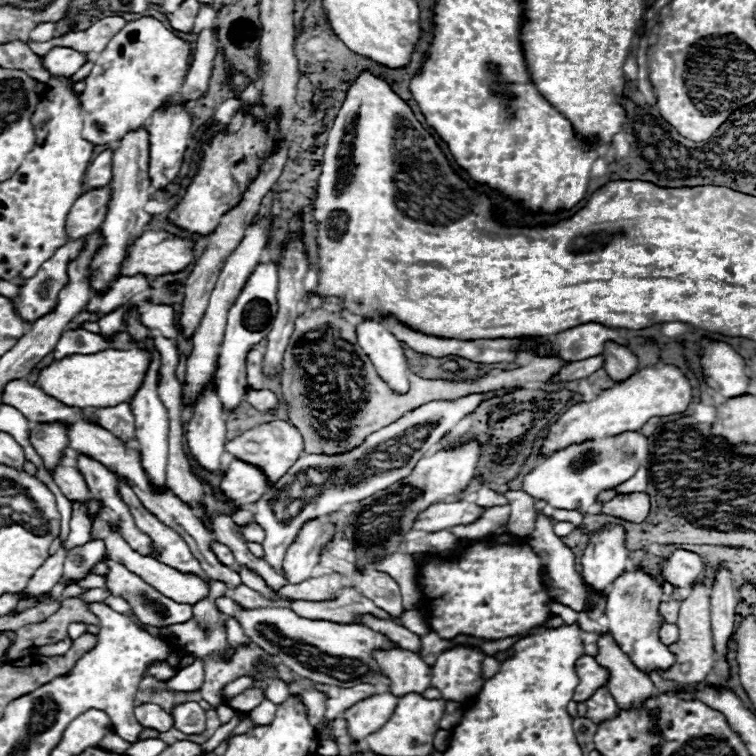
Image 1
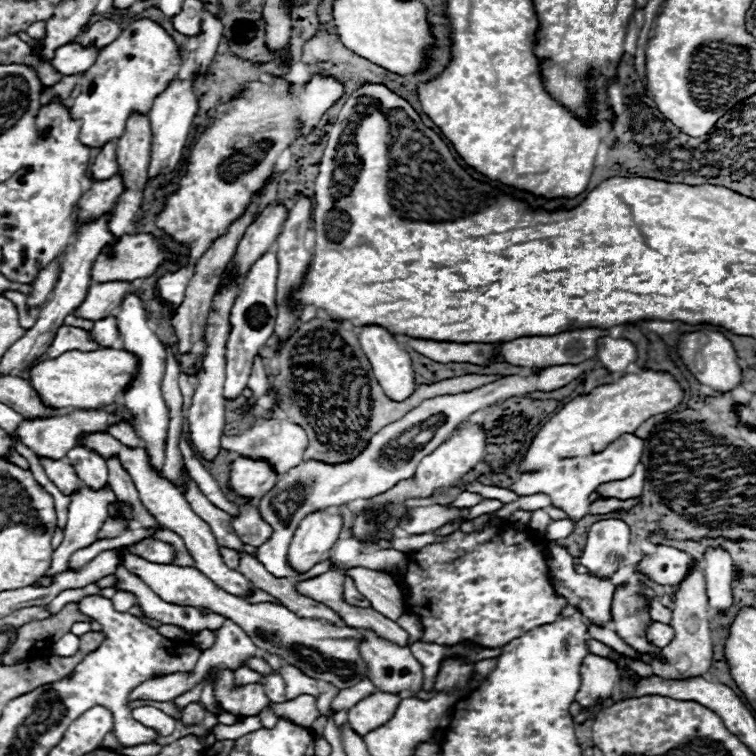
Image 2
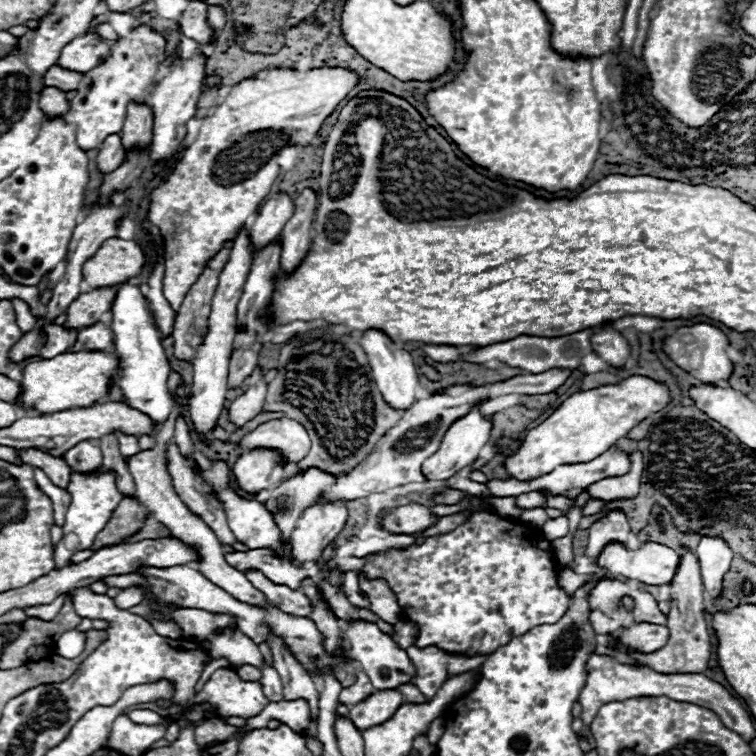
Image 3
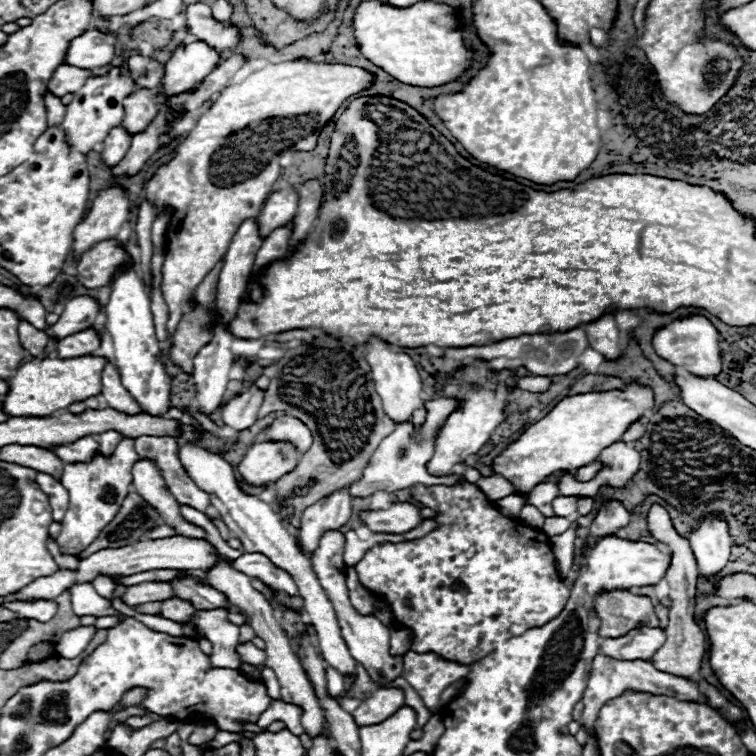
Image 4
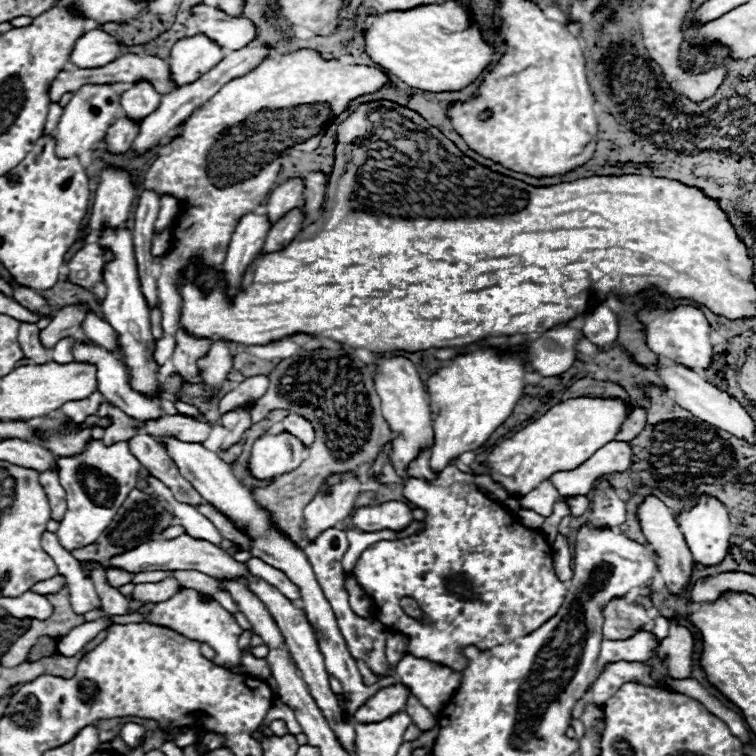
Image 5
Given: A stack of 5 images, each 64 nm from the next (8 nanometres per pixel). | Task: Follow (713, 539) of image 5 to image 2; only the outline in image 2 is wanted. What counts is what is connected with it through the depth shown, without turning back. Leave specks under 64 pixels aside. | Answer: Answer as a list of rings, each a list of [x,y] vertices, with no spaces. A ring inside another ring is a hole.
[[[706,548],[702,558],[706,594],[710,606],[716,610],[726,610],[732,604],[732,558],[724,548]]]

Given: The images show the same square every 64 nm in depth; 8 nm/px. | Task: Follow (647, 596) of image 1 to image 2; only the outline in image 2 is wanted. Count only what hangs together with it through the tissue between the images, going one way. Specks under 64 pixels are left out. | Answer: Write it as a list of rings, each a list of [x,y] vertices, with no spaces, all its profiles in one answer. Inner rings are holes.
[[[630,586],[618,588],[614,594],[612,616],[614,616],[614,622],[612,622],[614,630],[626,644],[630,644],[638,652],[648,652],[648,654],[660,652],[660,648],[646,642],[644,628],[652,620],[644,606],[644,598],[638,596],[638,590],[632,590]]]

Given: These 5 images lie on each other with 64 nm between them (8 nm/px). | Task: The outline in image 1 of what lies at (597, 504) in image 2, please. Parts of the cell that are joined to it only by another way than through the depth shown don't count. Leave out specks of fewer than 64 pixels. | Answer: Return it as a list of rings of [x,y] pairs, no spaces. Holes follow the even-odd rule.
[[[644,492],[616,496],[610,502],[600,504],[602,514],[618,516],[618,518],[624,518],[630,522],[642,522],[648,516],[648,510],[650,510],[650,498]]]

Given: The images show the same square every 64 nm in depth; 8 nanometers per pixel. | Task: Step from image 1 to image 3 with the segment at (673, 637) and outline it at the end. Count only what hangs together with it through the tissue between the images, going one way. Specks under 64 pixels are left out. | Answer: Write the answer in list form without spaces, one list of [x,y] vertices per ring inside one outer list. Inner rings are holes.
[[[636,624],[620,632],[618,640],[628,648],[628,656],[634,652],[652,654],[668,642],[668,628],[656,624]]]

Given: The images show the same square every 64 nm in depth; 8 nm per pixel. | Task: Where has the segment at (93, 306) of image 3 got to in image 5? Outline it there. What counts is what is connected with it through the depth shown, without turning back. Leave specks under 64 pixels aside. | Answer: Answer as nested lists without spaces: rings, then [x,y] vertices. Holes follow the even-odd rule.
[[[86,304],[76,306],[64,306],[58,310],[54,320],[40,332],[40,342],[44,348],[52,348],[58,340],[66,336],[78,336],[82,334],[80,322],[84,320],[84,312],[88,310]]]

